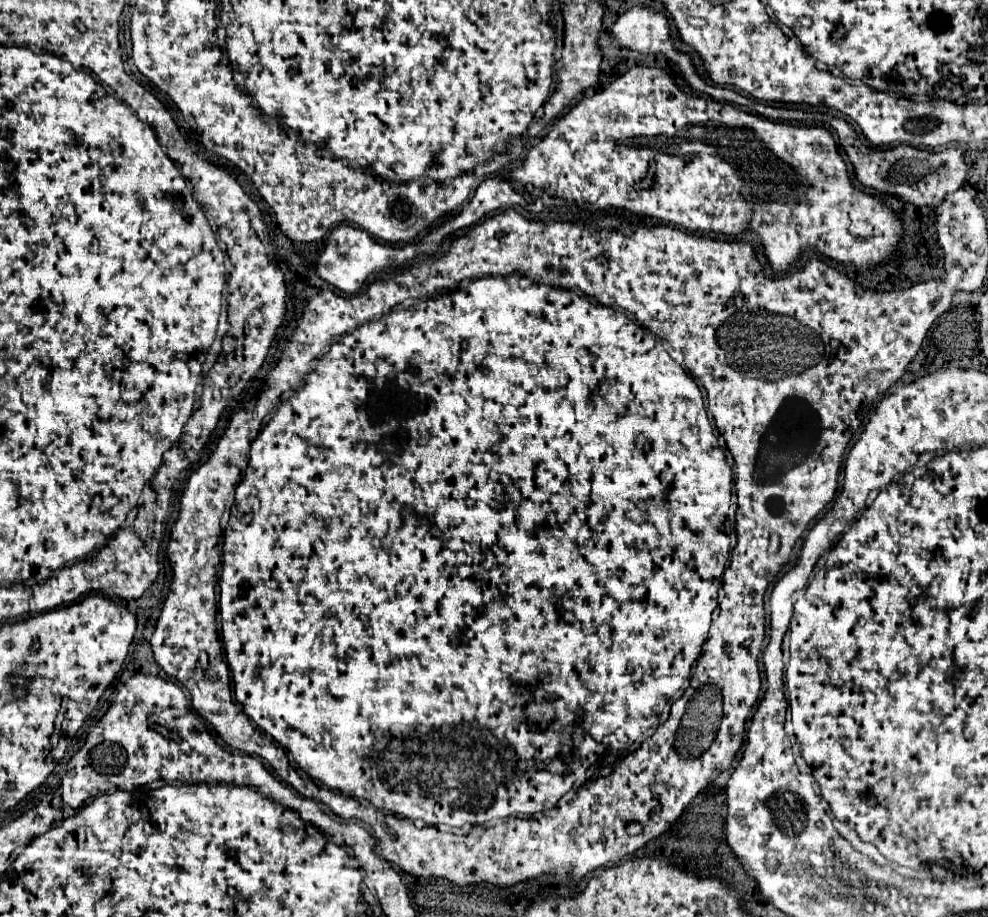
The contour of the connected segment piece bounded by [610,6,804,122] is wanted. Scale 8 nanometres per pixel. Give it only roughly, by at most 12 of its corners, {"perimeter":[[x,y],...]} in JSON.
{"perimeter":[[636,6],[616,20],[620,48],[664,54],[692,90],[770,120],[804,120],[798,110],[752,102],[696,74],[674,50],[666,16]]}

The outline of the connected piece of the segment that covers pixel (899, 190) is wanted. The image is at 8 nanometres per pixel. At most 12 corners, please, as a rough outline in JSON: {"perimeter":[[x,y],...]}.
{"perimeter":[[846,120],[838,132],[856,180],[878,194],[932,208],[956,192],[960,148],[876,152]]}

